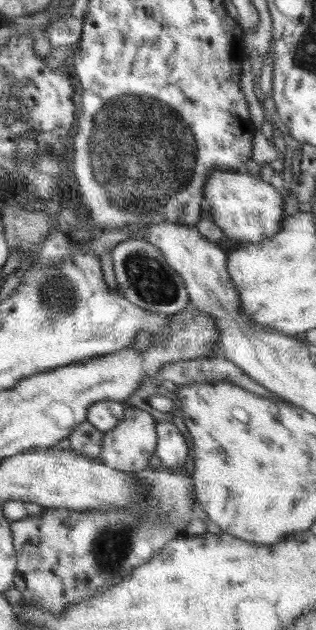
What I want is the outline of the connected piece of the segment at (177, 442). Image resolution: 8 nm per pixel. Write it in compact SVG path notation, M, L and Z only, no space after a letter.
M157 421L155 429L158 442L154 454L159 457L165 468L183 469L188 452L187 441L183 434L172 421Z

